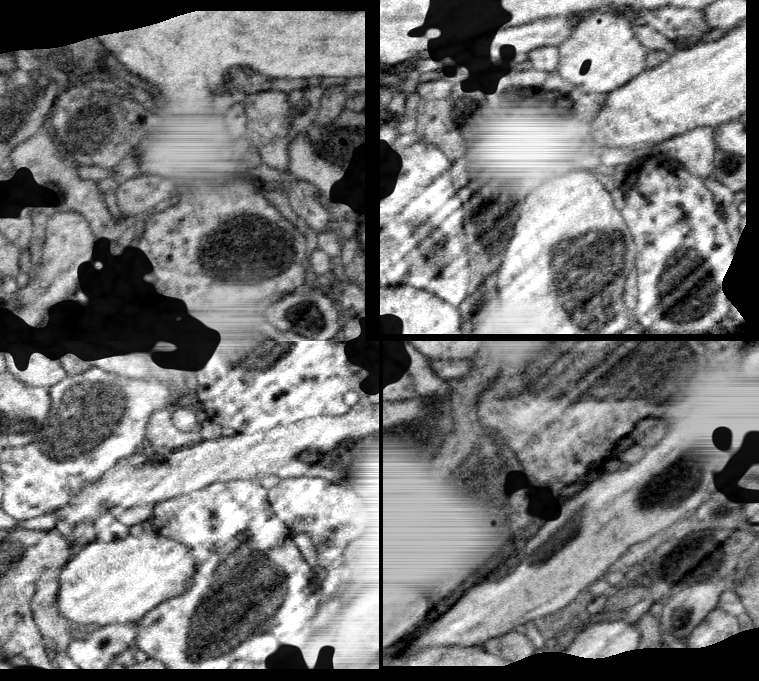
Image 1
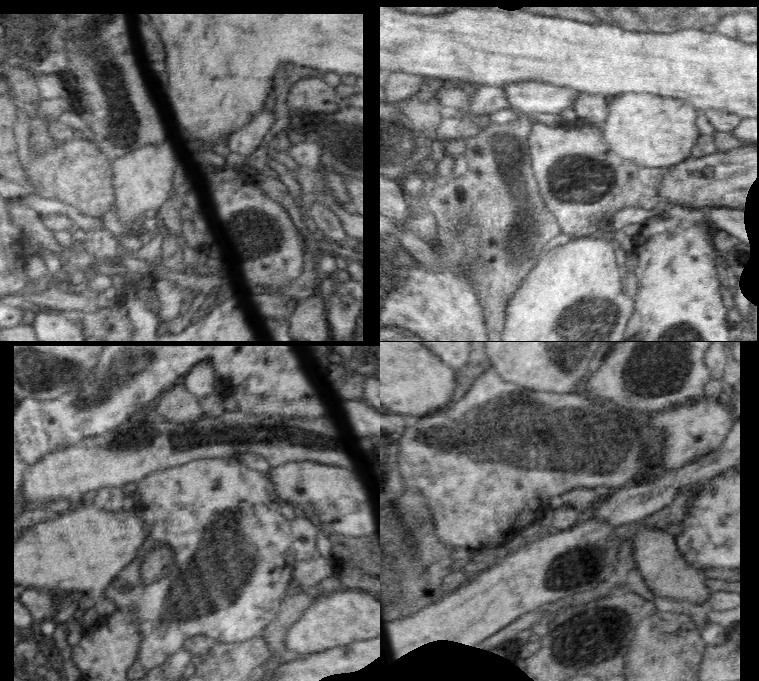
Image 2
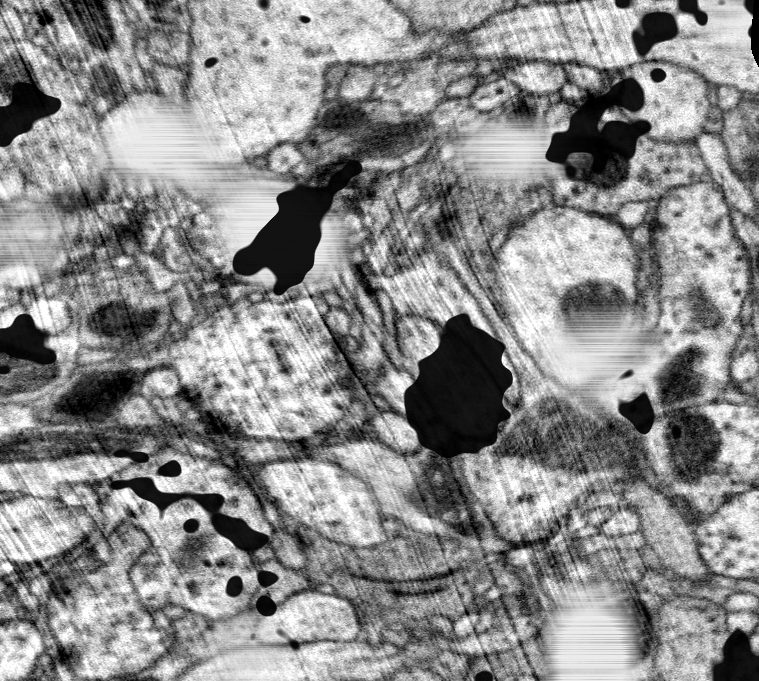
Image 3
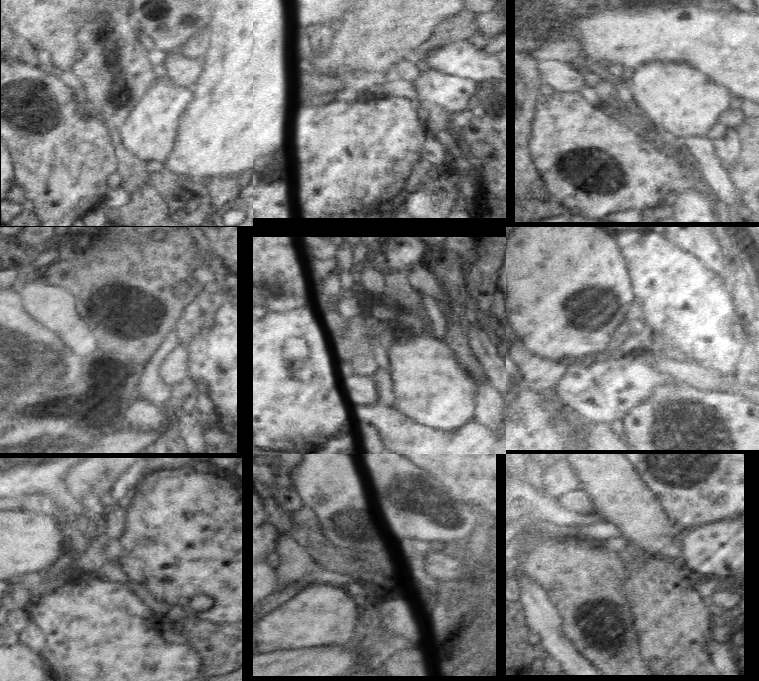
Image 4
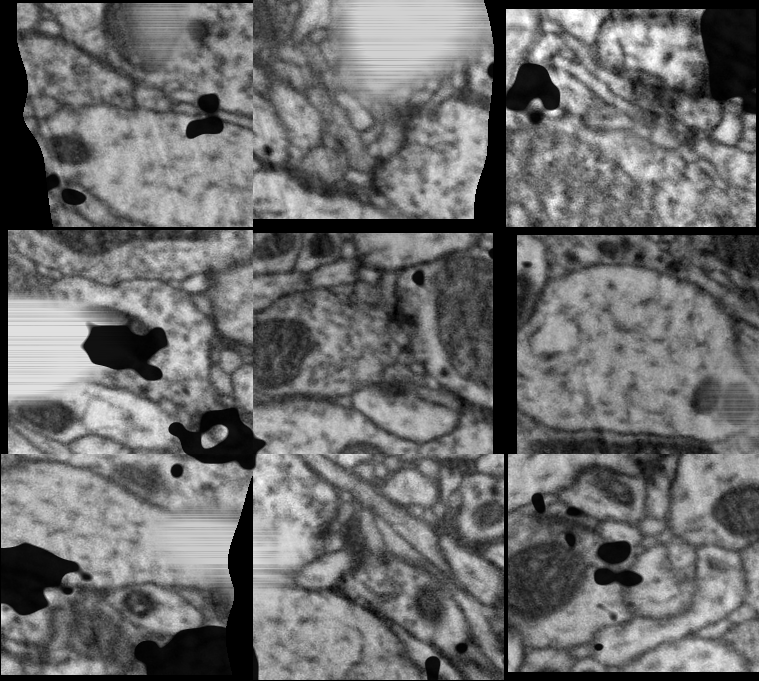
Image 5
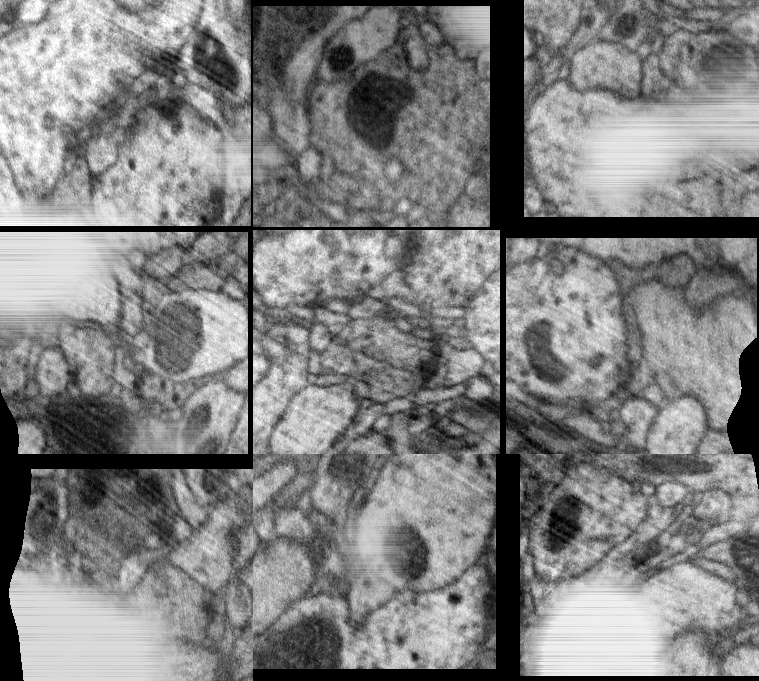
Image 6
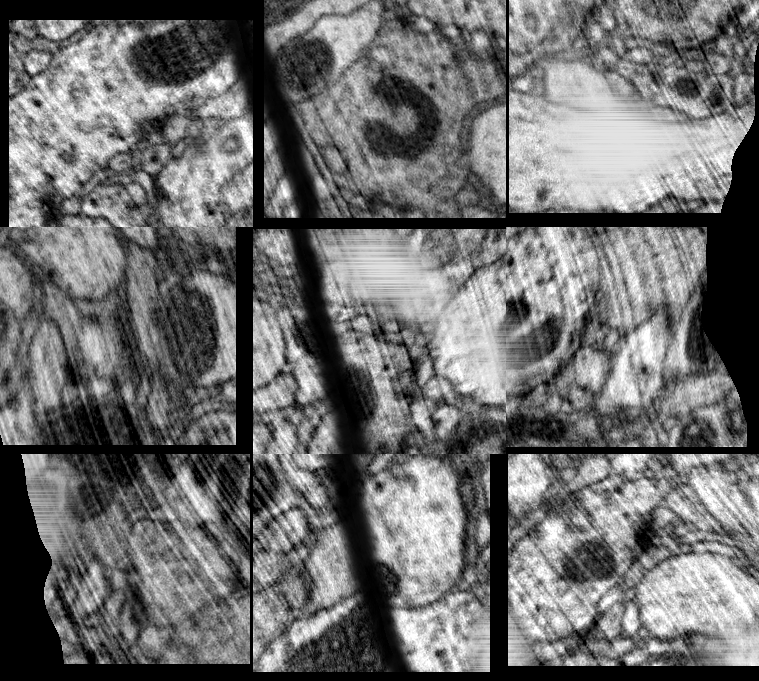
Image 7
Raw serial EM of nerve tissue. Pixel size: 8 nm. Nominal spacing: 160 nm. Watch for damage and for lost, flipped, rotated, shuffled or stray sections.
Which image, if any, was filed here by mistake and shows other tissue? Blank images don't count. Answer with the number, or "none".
5

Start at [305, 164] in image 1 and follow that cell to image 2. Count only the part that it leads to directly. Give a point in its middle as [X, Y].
[385, 194]

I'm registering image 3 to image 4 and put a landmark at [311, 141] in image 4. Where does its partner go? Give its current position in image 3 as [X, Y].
[334, 159]

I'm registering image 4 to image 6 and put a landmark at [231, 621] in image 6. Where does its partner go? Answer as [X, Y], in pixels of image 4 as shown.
[588, 514]

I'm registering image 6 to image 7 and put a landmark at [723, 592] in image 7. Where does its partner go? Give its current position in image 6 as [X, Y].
[717, 607]

